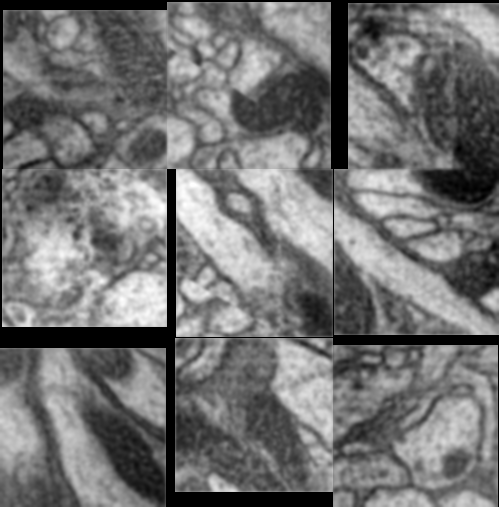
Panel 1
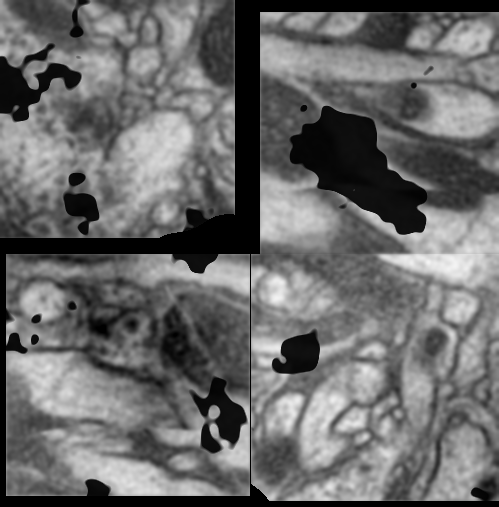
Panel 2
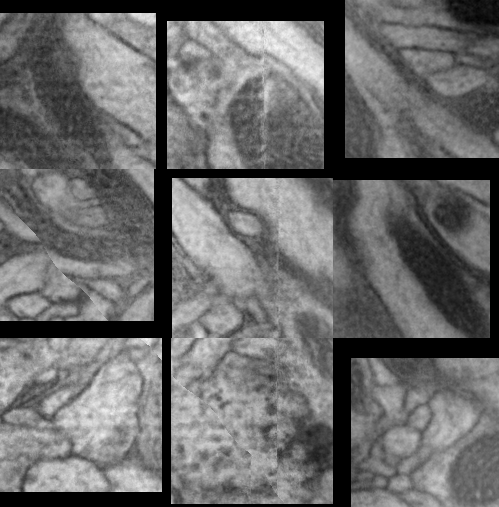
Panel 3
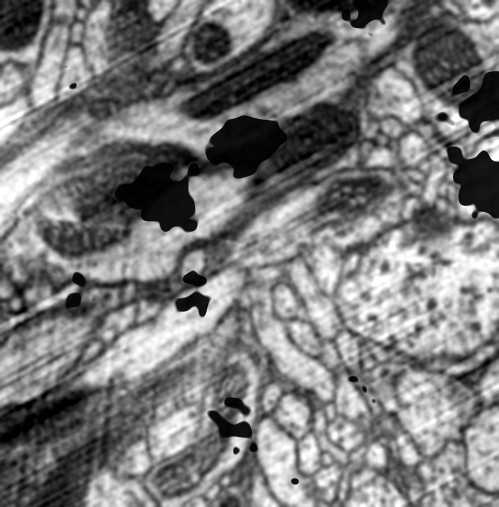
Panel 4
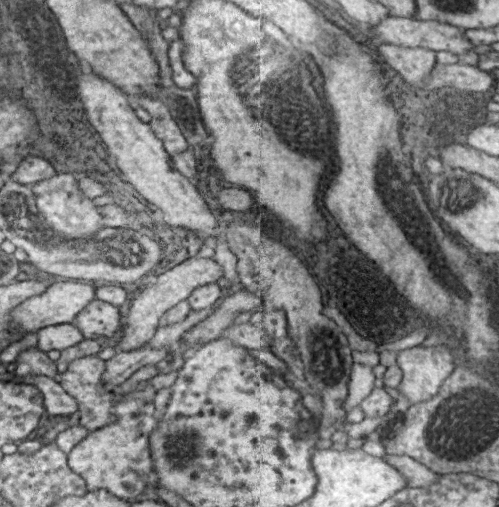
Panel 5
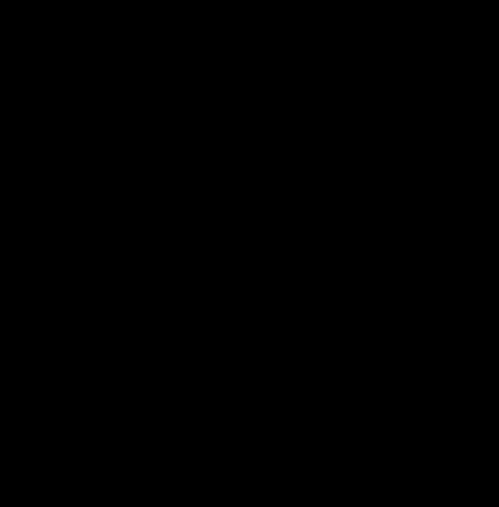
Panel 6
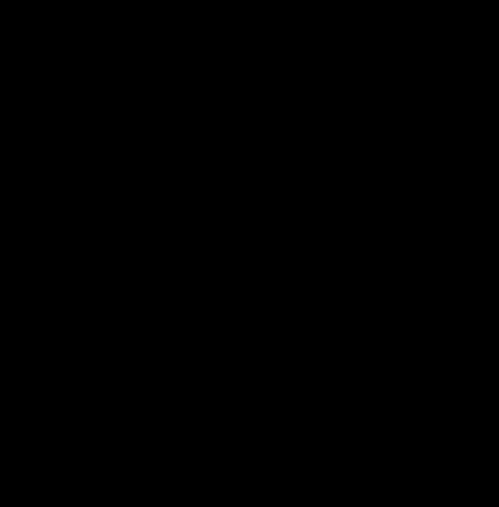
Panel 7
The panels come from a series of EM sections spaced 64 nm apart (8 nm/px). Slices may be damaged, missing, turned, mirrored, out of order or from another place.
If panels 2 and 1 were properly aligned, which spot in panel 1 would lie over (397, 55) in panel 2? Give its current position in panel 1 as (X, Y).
(468, 305)

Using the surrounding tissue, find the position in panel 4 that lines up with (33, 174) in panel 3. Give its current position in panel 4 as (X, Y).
(145, 458)

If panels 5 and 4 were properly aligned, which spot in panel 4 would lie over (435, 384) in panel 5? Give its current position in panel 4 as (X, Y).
(400, 84)

